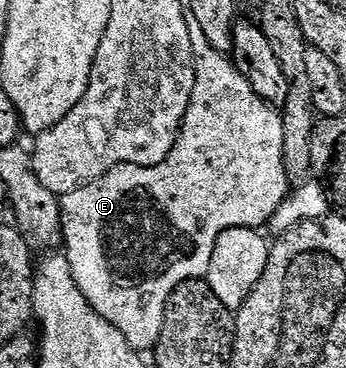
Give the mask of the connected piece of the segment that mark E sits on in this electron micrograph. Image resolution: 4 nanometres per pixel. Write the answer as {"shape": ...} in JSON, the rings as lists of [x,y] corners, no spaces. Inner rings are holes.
{"shape":[[[200,35],[191,36],[190,52],[192,54],[194,86],[191,89],[189,86],[186,114],[170,154],[159,165],[149,167],[118,165],[107,171],[103,177],[97,177],[96,180],[89,181],[84,187],[65,194],[60,201],[62,206],[62,245],[70,264],[70,273],[76,279],[76,287],[80,287],[84,299],[91,307],[104,319],[108,319],[108,323],[112,323],[112,327],[116,327],[116,331],[120,331],[120,335],[124,335],[124,339],[128,339],[130,346],[139,351],[153,350],[154,344],[158,342],[166,314],[166,300],[172,295],[174,288],[185,281],[205,278],[212,259],[214,244],[220,234],[226,229],[258,229],[262,225],[265,226],[288,196],[288,188],[286,189],[288,180],[282,155],[284,133],[281,127],[281,112],[276,111],[275,106],[268,104],[264,99],[260,99],[260,95],[256,95],[256,91],[252,91],[248,79],[244,79],[244,75],[240,75],[233,60],[227,54],[213,49],[208,43],[208,39],[204,39]],[[126,277],[134,277],[134,289],[122,289],[126,285]]]}

